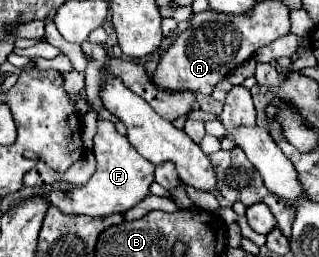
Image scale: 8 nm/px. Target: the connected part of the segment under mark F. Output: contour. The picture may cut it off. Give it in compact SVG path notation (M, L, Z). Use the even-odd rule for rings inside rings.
M98 120L98 132L94 136L94 156L96 156L96 172L94 176L80 188L72 188L68 192L52 190L50 200L62 214L86 214L86 216L110 216L114 212L126 212L136 206L144 196L150 194L150 184L154 182L154 164L144 160L132 144L128 144L126 136L120 136L110 120Z

